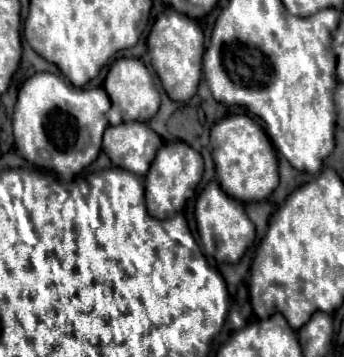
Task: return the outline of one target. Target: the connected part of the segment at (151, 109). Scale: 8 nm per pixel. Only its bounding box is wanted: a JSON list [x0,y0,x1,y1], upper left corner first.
[104,59,160,126]

